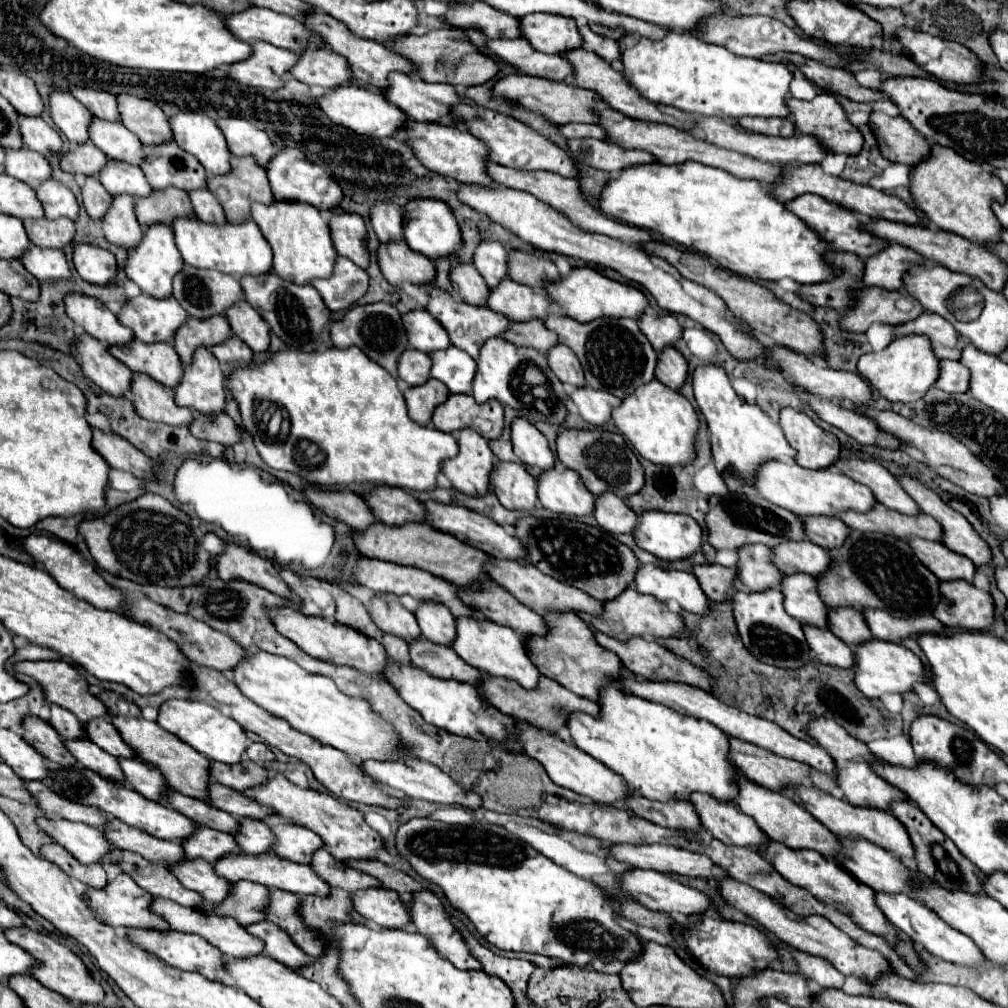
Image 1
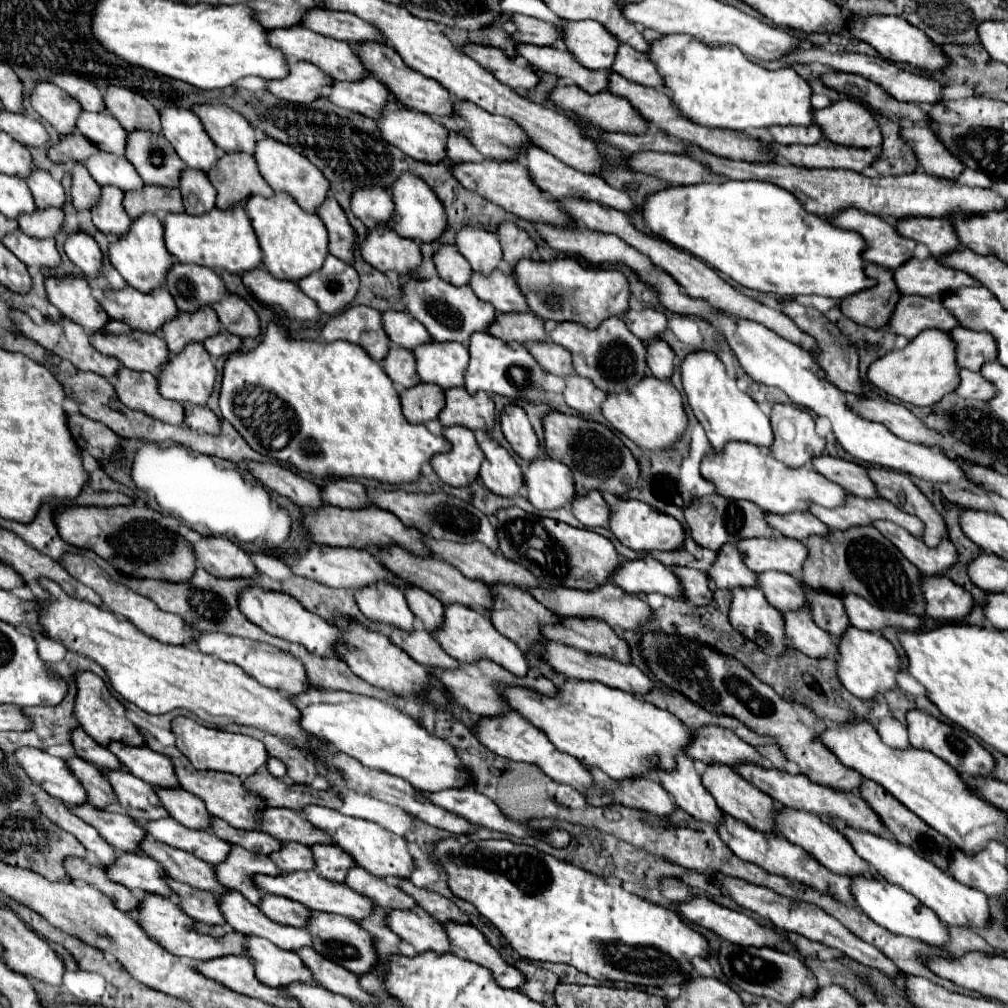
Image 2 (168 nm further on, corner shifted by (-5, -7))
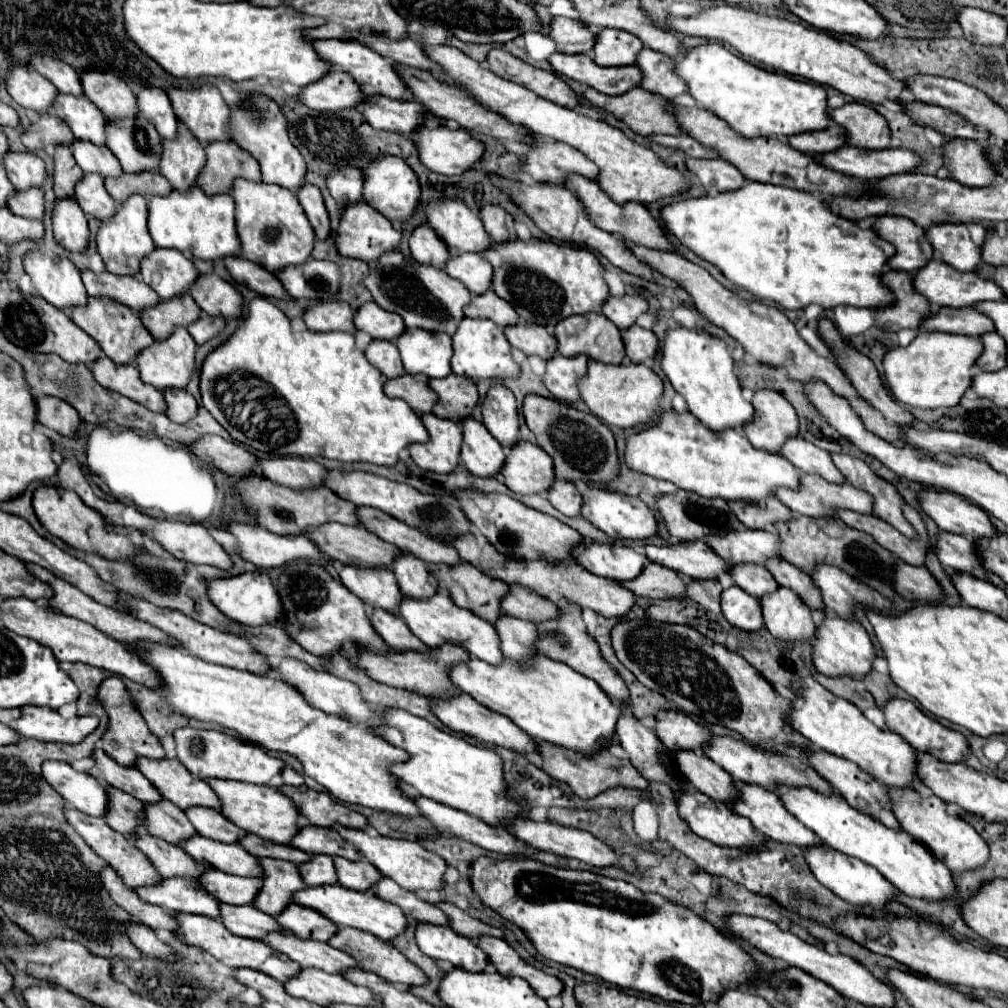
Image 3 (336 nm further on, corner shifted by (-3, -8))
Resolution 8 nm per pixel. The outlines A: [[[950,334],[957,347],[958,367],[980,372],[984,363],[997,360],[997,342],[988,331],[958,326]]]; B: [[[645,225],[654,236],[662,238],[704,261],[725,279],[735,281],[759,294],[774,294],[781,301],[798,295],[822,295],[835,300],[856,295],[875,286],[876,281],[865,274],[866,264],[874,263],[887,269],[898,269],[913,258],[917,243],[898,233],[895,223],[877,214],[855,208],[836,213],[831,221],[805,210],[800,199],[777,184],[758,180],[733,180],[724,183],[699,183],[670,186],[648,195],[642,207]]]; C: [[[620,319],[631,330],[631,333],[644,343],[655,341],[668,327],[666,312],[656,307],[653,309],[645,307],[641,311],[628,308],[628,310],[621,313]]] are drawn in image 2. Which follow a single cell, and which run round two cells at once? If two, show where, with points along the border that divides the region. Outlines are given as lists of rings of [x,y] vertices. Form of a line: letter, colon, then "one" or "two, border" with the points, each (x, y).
A: one
B: two, border (831, 221), (841, 228), (855, 230), (862, 237), (866, 245), (862, 256), (867, 262)
C: one

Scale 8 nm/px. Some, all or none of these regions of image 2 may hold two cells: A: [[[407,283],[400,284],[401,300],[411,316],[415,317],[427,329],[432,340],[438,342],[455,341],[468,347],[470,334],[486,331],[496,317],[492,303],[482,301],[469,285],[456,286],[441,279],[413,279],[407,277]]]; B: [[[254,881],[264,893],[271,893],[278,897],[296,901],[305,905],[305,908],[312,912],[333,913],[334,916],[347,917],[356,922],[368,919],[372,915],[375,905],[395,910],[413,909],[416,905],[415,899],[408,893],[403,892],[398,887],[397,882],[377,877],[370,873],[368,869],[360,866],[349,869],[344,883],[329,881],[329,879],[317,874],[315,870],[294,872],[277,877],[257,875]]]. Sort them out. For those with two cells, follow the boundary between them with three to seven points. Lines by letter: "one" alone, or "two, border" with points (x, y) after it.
A: one
B: two, border (344, 883), (361, 894), (368, 896), (376, 904)

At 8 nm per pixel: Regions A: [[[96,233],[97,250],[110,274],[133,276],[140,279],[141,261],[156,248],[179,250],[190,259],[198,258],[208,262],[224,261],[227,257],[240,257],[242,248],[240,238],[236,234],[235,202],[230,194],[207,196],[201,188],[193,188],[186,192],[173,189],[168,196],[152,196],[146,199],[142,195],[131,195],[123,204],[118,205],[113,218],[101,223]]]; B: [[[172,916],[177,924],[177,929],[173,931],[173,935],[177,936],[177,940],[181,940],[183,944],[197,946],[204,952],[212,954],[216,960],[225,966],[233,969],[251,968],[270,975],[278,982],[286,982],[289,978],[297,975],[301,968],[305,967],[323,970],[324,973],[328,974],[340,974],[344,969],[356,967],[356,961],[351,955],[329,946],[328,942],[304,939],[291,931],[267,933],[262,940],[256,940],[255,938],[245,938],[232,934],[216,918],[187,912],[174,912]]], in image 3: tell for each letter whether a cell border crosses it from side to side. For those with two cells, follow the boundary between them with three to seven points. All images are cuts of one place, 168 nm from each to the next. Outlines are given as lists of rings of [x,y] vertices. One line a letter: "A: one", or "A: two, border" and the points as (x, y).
A: two, border (148, 199), (147, 228), (151, 240), (156, 247)
B: two, border (261, 941), (285, 953), (301, 967)

